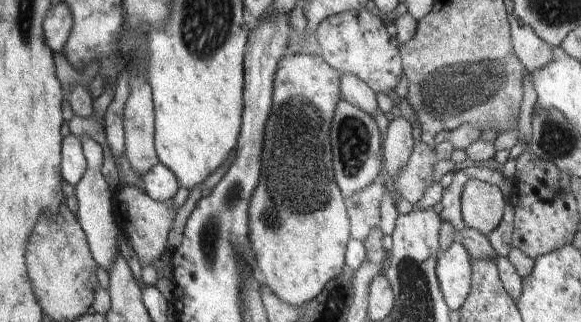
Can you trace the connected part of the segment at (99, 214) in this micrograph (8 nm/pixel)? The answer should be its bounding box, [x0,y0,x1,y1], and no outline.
[75,135,119,272]

